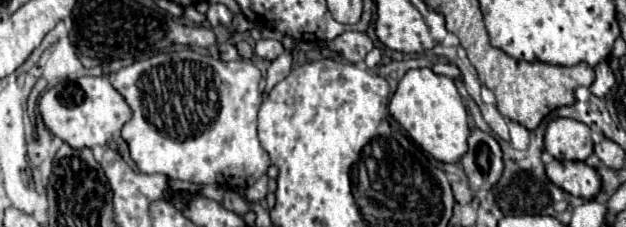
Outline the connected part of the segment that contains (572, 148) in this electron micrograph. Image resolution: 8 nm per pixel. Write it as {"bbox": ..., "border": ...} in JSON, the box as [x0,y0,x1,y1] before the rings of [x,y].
{"bbox":[544,118,592,160],"border":[[[554,118],[546,126],[544,150],[558,160],[586,160],[592,154],[590,128],[572,118]]]}

